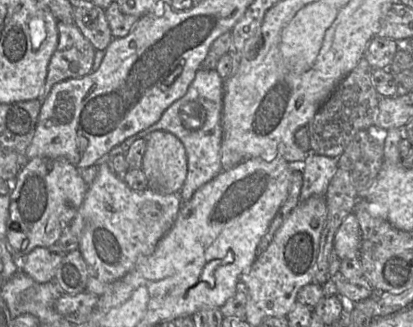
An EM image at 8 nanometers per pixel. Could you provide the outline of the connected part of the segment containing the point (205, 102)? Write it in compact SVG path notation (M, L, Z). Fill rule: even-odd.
M199 68L186 94L171 104L160 120L147 129L124 140L108 154L109 160L117 155L126 155L130 146L140 138L147 138L153 131L162 130L175 135L183 143L187 154L187 176L180 190L183 202L191 199L201 186L213 180L222 171L221 144L223 130L221 125L223 82L216 69Z

